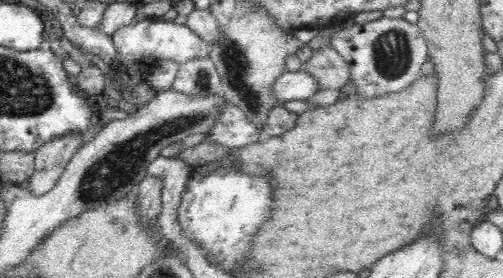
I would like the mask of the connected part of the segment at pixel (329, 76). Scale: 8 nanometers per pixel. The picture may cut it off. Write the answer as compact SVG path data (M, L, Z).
M331 44L313 50L312 57L301 69L318 78L322 89L342 90L349 79L348 62Z

